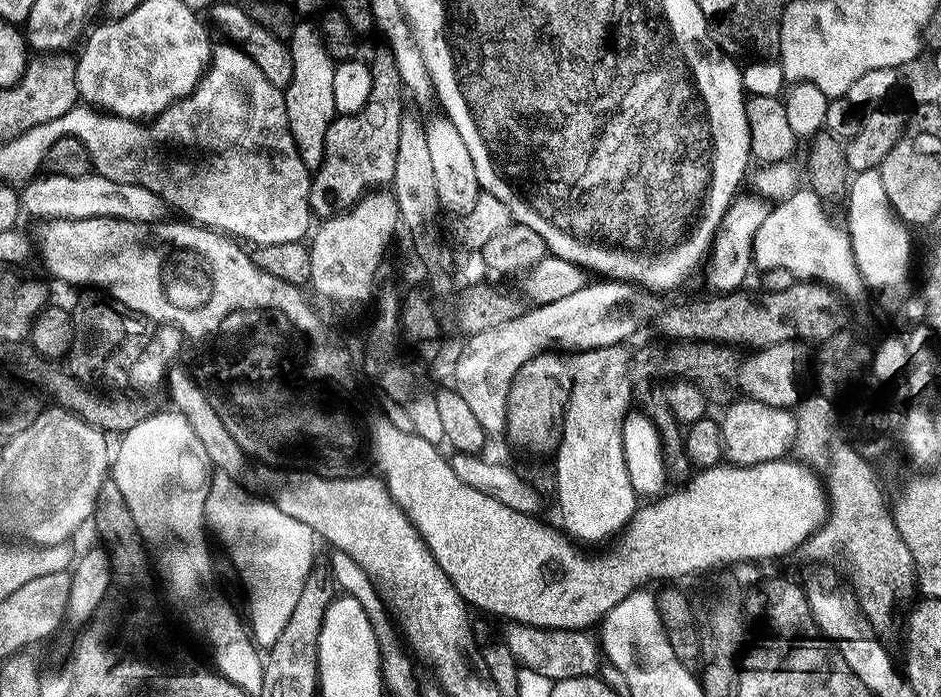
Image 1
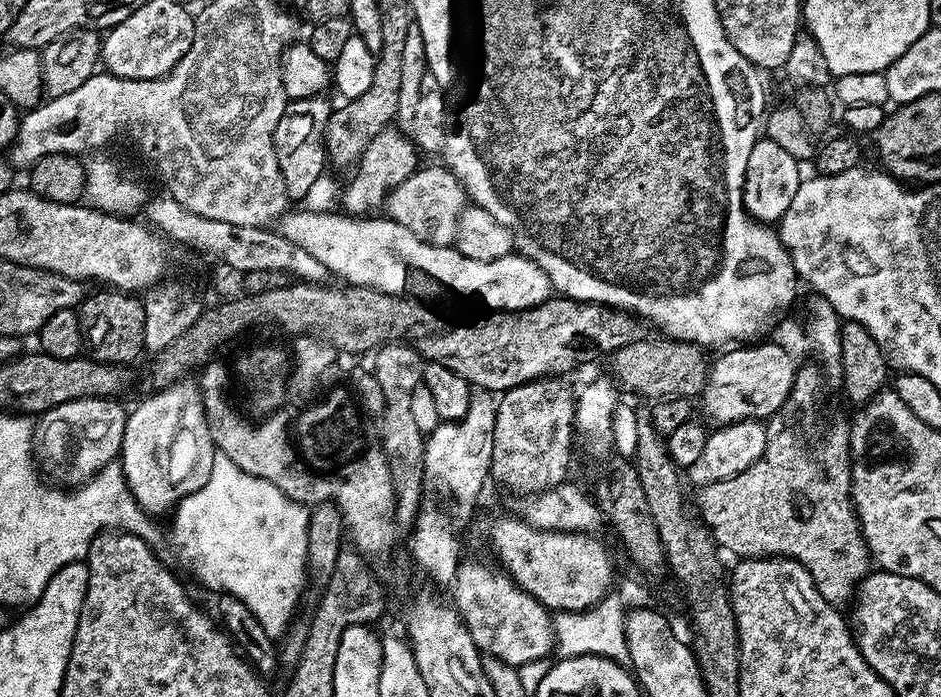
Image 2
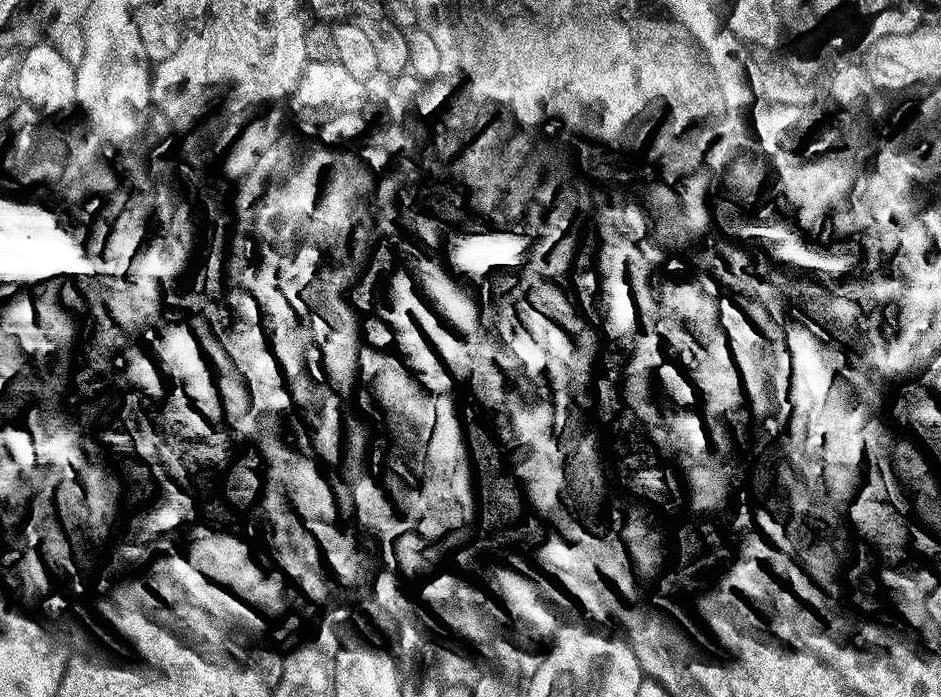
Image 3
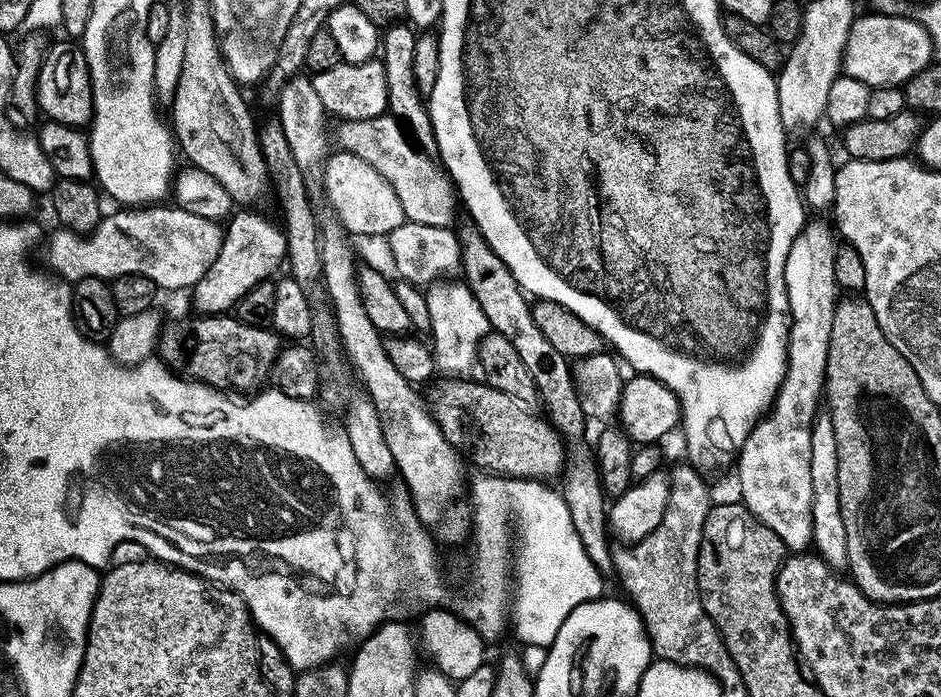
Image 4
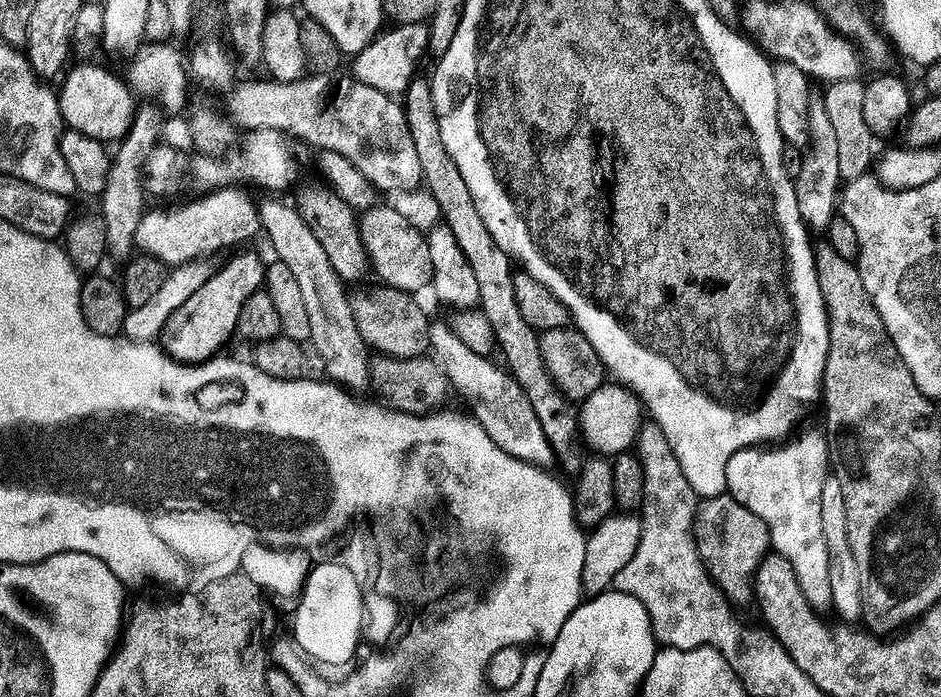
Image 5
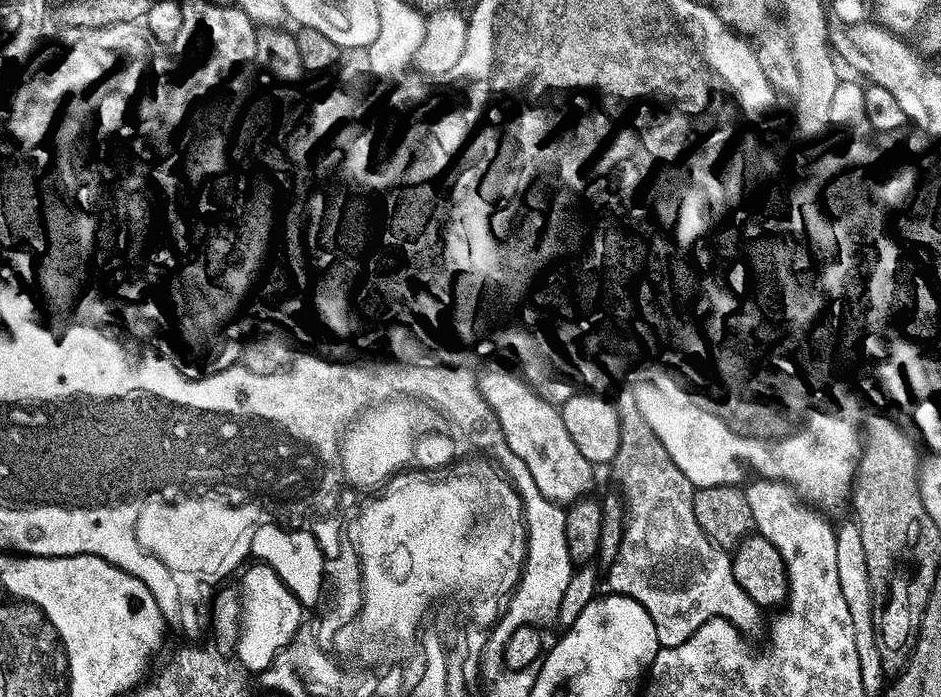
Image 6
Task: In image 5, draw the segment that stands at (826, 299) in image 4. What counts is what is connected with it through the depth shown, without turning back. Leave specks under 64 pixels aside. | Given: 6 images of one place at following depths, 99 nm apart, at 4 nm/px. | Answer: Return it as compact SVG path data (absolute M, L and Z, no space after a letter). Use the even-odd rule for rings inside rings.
M820 98L813 99L809 108L809 138L811 143L806 149L808 157L800 168L800 177L797 175L794 180L796 197L805 224L813 229L824 230L837 215L838 193L841 191L842 181L838 166L838 134L834 134L834 125L830 123L828 107ZM808 428L800 437L797 435L779 446L744 448L730 458L726 482L727 495L766 522L775 555L790 562L810 606L828 610L832 608L832 595L828 547L822 526L822 486L830 472L830 440L821 429L820 432Z

